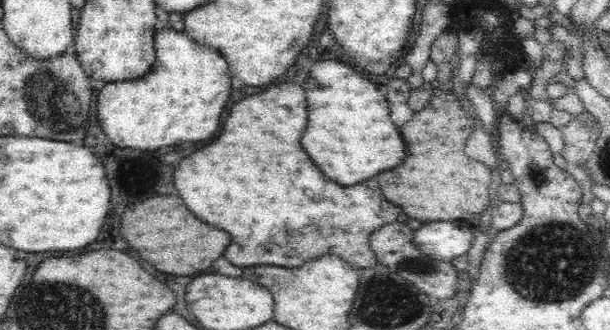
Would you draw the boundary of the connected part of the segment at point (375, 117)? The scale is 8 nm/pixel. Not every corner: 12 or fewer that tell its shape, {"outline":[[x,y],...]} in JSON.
{"outline":[[317,61],[301,139],[343,187],[407,157],[369,75]]}

